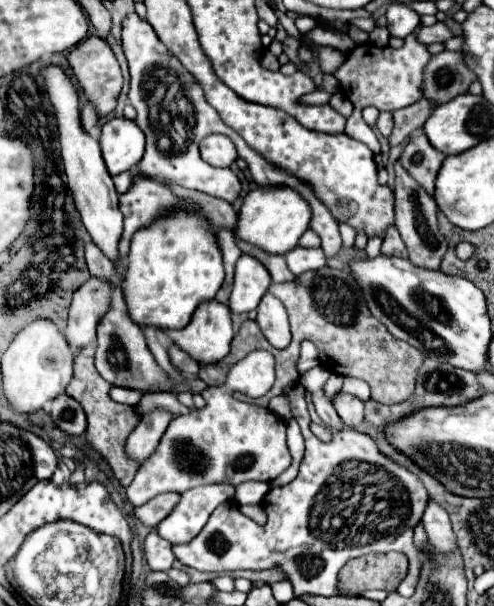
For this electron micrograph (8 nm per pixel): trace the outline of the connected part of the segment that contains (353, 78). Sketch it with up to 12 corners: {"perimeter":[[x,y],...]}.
{"perimeter":[[415,38],[397,50],[355,46],[333,72],[353,102],[344,133],[379,154],[365,106],[393,112],[423,98],[433,54]]}

